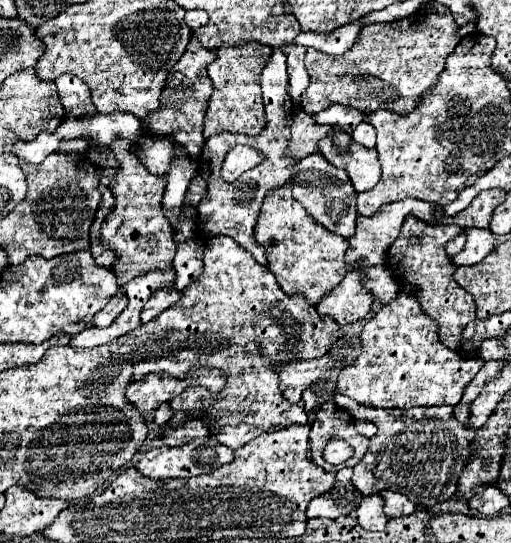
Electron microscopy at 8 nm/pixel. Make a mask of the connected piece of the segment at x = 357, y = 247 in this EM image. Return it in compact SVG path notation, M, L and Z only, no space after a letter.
M403 199L403 201L395 201L393 205L385 205L385 209L381 209L381 213L377 213L377 217L357 217L357 233L349 239L351 247L349 253L345 257L345 261L365 261L365 265L375 265L375 263L383 263L383 253L387 251L387 247L391 245L391 241L399 235L399 229L405 221L405 217L417 217L429 225L435 225L435 213L433 213L433 205L419 201L419 199Z

